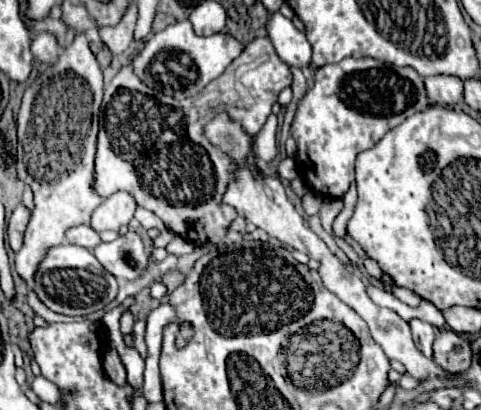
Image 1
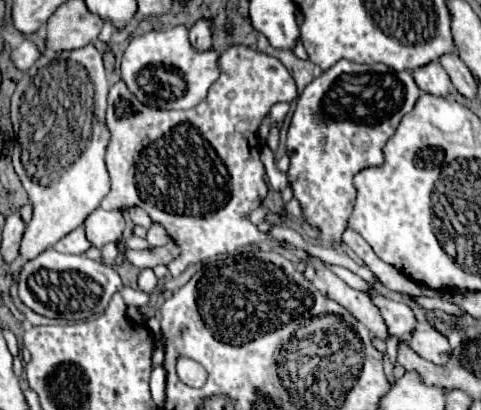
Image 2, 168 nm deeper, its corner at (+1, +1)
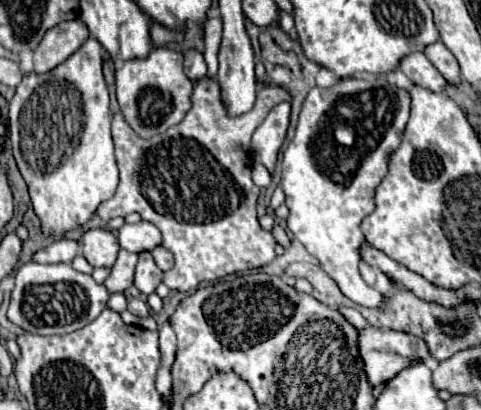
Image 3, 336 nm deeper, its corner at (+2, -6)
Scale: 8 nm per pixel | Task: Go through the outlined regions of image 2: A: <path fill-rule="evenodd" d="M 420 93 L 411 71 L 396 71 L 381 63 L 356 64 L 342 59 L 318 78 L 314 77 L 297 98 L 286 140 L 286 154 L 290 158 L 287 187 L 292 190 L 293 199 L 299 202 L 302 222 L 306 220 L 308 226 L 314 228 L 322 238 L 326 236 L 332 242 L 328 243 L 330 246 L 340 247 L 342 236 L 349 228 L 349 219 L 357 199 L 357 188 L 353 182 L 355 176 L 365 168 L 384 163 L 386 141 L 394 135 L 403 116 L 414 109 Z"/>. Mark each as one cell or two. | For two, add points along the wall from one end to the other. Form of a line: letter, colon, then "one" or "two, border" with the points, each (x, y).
A: one

